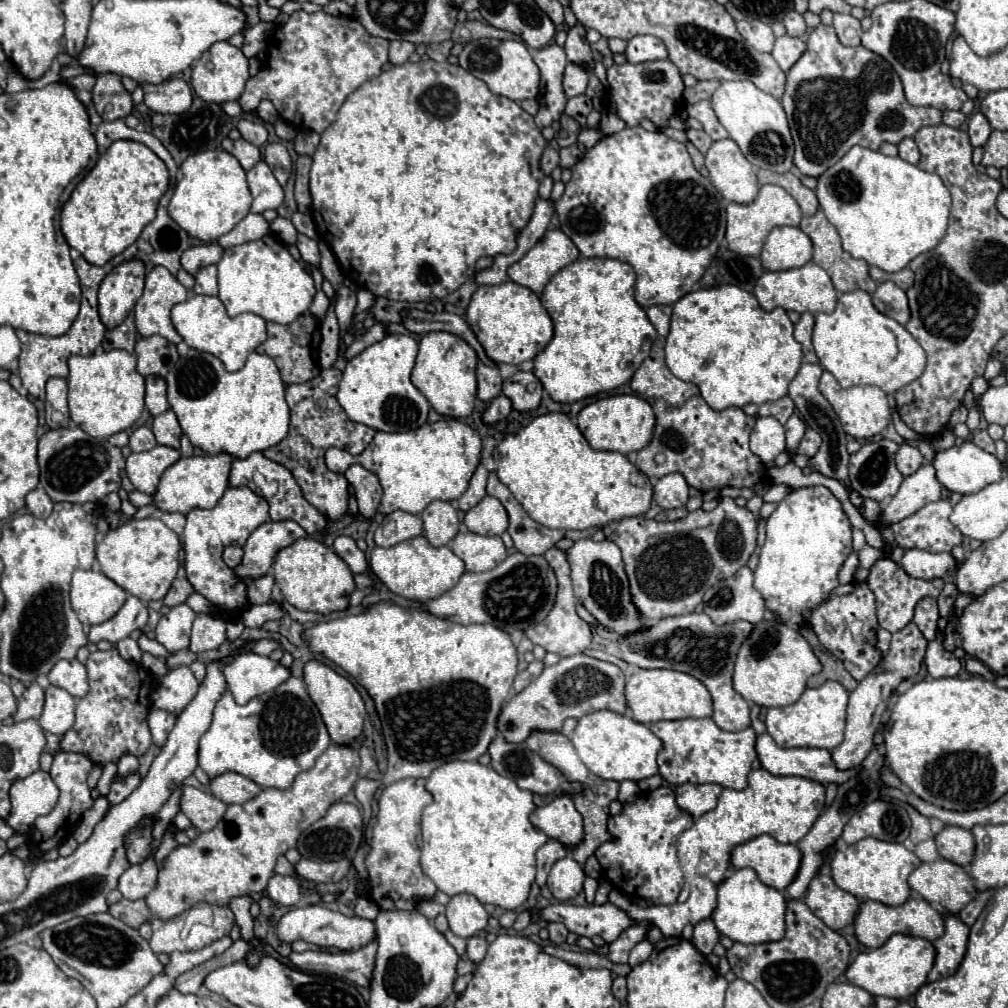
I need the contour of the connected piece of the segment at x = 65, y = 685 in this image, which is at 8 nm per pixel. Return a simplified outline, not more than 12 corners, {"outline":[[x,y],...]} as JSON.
{"outline":[[58,661],[48,673],[54,687],[76,699],[88,693],[86,667]]}

